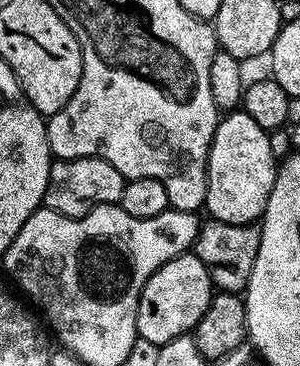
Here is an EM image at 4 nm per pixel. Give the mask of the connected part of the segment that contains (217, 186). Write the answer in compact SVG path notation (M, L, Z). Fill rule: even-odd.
M241 108L219 117L206 165L205 213L218 222L241 226L257 223L266 211L277 175L269 133Z

